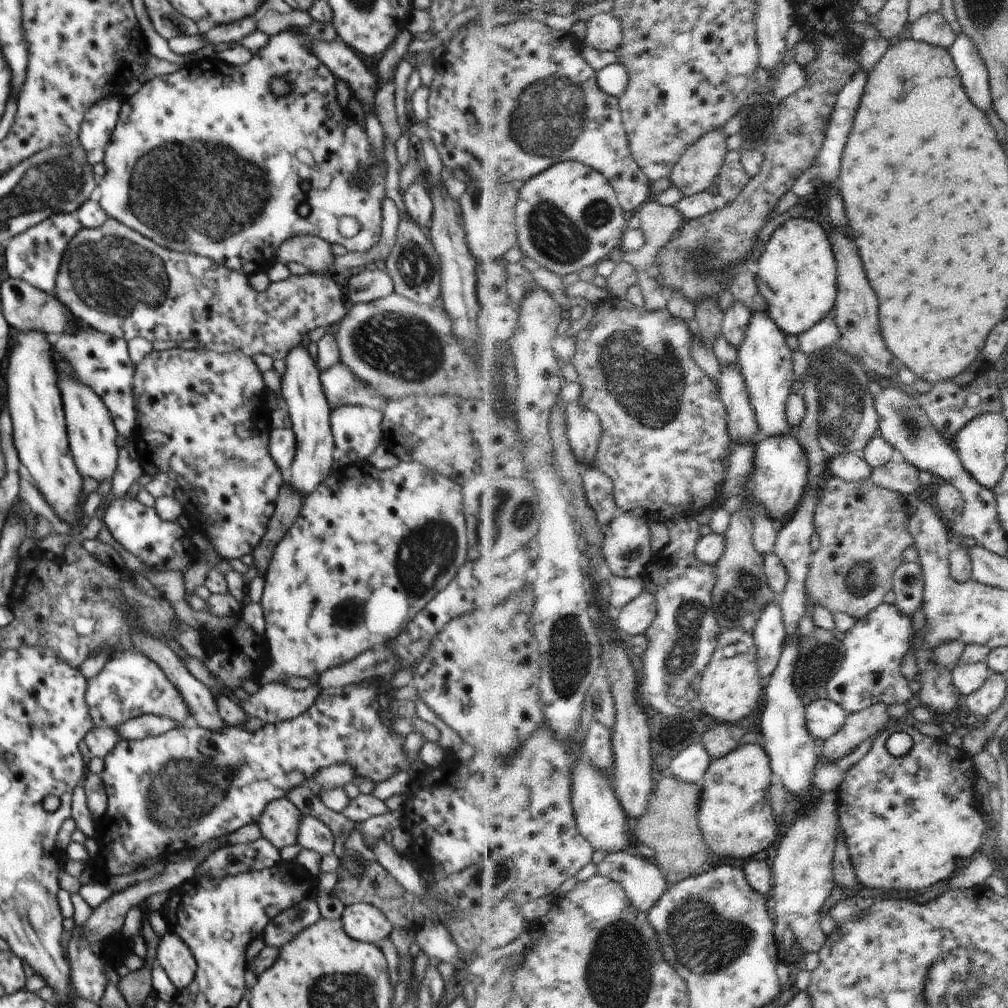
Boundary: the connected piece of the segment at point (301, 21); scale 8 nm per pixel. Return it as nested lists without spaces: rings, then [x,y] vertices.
[[[269,9],[264,12],[260,20],[257,20],[257,29],[268,34],[268,36],[272,36],[289,29],[310,26],[312,21],[313,18],[309,11],[292,9],[292,12],[282,13]]]

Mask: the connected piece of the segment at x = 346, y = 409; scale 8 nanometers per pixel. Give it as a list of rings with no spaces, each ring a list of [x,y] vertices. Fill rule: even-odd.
[[[344,405],[331,409],[330,422],[335,446],[351,459],[352,464],[366,463],[366,459],[383,442],[383,411],[376,407]]]

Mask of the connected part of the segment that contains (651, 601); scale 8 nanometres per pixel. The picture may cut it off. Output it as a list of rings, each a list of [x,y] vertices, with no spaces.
[[[644,591],[636,600],[617,612],[617,623],[628,635],[645,635],[653,626],[659,613],[657,596]]]

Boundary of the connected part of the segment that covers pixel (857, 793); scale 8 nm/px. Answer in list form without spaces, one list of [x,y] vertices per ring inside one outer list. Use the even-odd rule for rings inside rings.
[[[900,721],[898,725],[888,728],[881,733],[876,739],[873,750],[846,775],[845,782],[841,784],[838,790],[842,800],[842,826],[845,830],[847,843],[852,853],[852,860],[860,880],[866,886],[877,889],[922,890],[922,888],[932,886],[936,882],[948,880],[952,874],[955,874],[956,868],[958,868],[958,862],[972,858],[972,854],[980,848],[982,832],[986,830],[986,826],[984,826],[986,822],[982,818],[983,808],[980,806],[980,793],[976,792],[976,780],[978,780],[978,777],[976,776],[976,770],[974,770],[974,764],[972,764],[972,760],[970,760],[970,756],[966,754],[966,751],[958,750],[957,747],[954,750],[954,747],[948,745],[946,740],[940,742],[940,738],[930,738],[930,736],[922,734],[916,727],[911,726],[909,722],[905,723],[904,721]],[[896,732],[907,732],[915,738],[916,744],[910,751],[910,754],[897,757],[888,750],[890,736],[894,736]]]

